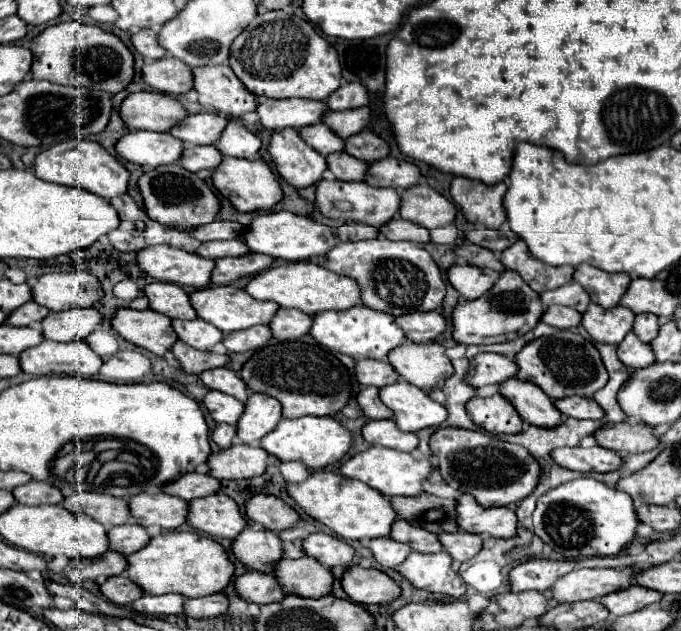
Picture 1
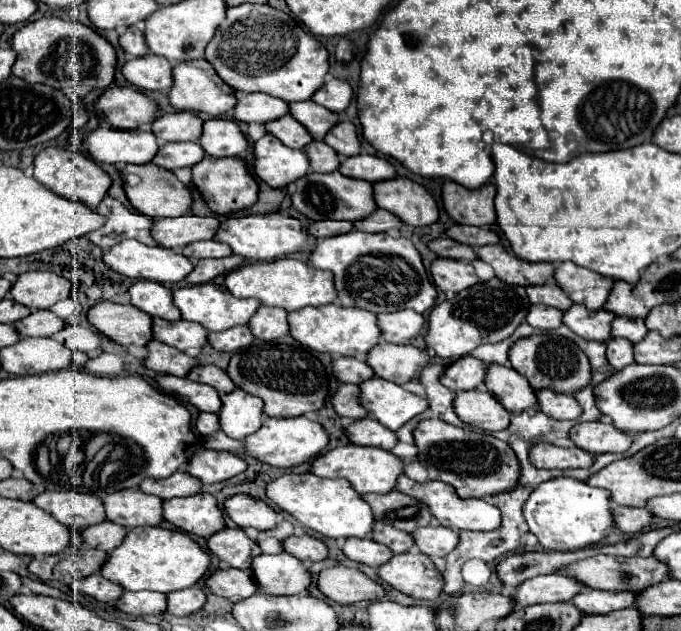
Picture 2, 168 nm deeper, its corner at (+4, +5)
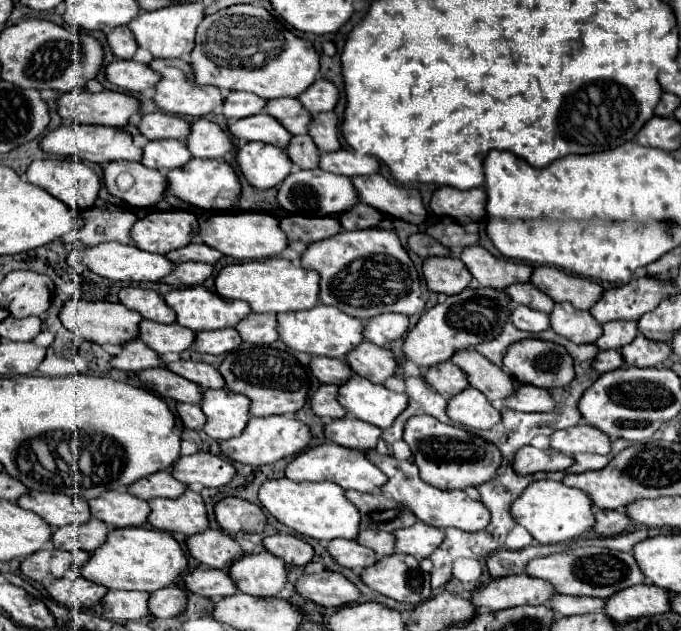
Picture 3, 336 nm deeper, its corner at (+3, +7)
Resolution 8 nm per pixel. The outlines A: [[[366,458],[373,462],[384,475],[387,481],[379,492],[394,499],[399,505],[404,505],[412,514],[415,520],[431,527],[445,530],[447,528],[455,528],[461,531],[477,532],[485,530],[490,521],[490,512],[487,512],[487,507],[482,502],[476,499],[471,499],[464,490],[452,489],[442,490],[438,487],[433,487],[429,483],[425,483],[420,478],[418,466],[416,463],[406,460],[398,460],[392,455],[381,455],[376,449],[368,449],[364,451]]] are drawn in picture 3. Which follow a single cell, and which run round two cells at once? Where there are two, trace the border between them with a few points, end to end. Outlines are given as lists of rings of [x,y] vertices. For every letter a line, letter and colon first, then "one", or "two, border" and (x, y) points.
A: one

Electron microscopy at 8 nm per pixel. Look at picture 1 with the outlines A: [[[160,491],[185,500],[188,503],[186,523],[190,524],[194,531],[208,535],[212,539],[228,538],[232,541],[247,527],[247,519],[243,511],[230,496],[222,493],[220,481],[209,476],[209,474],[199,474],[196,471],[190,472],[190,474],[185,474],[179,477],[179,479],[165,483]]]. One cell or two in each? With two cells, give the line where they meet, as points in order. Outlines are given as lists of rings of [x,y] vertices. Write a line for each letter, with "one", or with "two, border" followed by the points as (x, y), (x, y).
A: two, border (220, 491), (203, 497), (197, 497), (187, 502)

